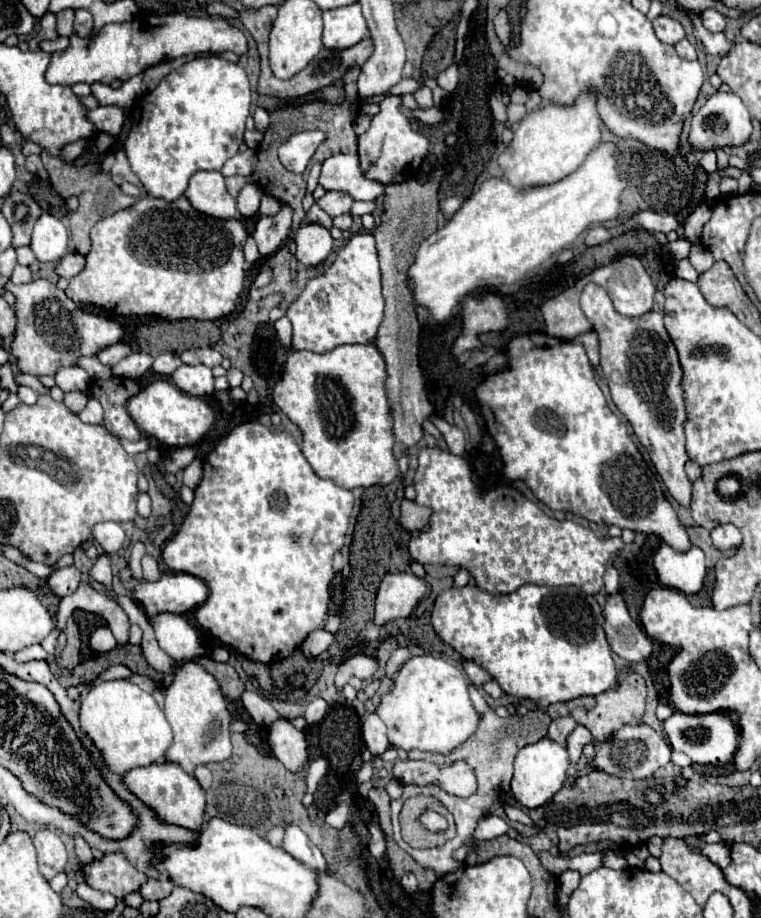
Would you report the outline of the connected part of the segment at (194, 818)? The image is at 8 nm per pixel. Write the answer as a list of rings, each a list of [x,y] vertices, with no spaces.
[[[165,761],[147,767],[135,767],[123,775],[123,783],[135,797],[139,797],[149,809],[153,809],[163,823],[201,833],[205,815],[205,791],[197,783],[197,779],[193,775],[187,775],[179,765]]]

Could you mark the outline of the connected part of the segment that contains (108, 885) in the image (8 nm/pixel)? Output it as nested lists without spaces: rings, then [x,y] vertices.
[[[105,853],[101,859],[81,865],[81,873],[89,887],[111,893],[117,901],[123,901],[147,883],[147,875],[129,863],[123,853]]]

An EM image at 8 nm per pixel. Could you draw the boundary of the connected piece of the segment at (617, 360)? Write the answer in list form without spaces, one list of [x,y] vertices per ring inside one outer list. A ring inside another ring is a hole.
[[[587,285],[581,293],[581,309],[585,317],[589,317],[589,323],[593,325],[593,331],[599,335],[599,353],[601,353],[601,369],[603,377],[609,383],[611,399],[617,405],[617,409],[627,417],[631,423],[635,435],[639,437],[639,443],[647,449],[657,473],[661,475],[665,487],[673,495],[673,499],[687,507],[691,505],[691,481],[685,475],[685,463],[689,461],[687,449],[685,449],[685,401],[683,401],[683,369],[679,365],[677,349],[663,325],[663,313],[661,311],[647,311],[641,317],[621,317],[611,303],[609,293],[603,287]]]

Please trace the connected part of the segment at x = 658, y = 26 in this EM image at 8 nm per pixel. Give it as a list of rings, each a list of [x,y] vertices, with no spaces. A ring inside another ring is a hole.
[[[665,15],[653,19],[653,29],[655,29],[657,39],[661,43],[667,43],[667,45],[675,45],[685,37],[685,31],[683,31],[681,23],[671,19],[671,17],[665,17]]]

